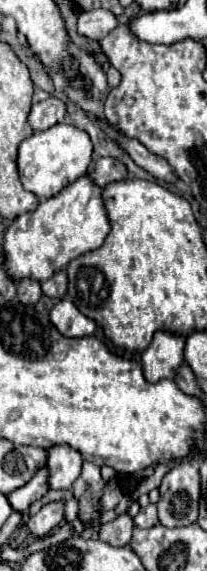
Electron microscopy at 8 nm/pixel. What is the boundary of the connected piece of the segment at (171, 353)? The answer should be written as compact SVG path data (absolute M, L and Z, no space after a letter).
M157 331L151 345L143 351L143 373L147 381L157 383L159 379L173 379L179 365L183 363L185 337L169 331Z

